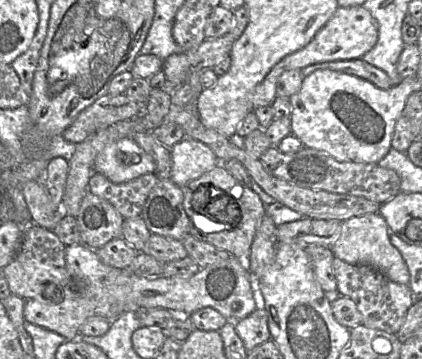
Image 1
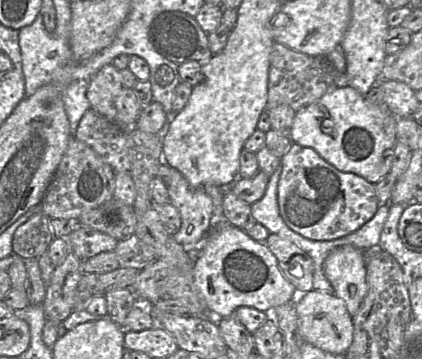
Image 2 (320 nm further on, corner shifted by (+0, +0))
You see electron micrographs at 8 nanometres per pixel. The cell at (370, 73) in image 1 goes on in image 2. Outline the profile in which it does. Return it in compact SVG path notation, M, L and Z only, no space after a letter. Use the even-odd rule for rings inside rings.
M275 42L270 53L268 102L266 110L288 105L296 112L336 88L349 86L346 72L338 71L325 56L311 56Z

